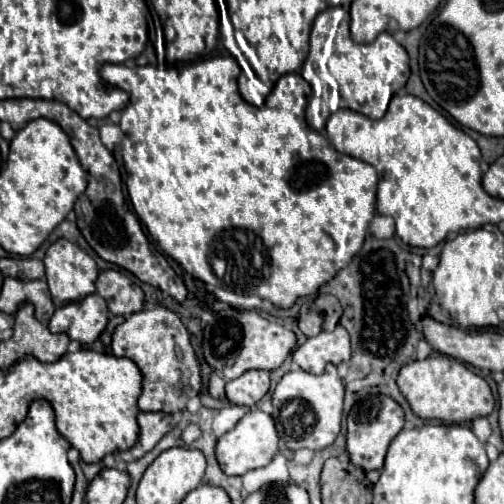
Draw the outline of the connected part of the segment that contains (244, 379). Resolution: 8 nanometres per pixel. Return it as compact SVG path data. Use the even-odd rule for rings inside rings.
M249 370L243 376L227 382L225 394L229 402L241 406L255 406L269 390L269 372L267 370Z

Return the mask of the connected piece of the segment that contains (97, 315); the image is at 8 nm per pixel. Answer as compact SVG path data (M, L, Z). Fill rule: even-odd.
M89 294L79 302L57 308L49 322L49 330L63 332L81 344L93 344L105 330L107 320L107 302L99 294Z

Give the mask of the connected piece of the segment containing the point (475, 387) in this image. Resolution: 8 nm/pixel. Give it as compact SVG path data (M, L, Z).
M433 354L425 360L405 364L405 368L401 368L399 372L397 384L401 394L409 400L413 412L425 420L461 424L481 416L489 416L495 408L495 398L489 384L481 376L471 372L463 362L443 354Z

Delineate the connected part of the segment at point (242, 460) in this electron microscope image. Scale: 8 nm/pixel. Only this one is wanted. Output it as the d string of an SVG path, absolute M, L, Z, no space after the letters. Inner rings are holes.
M249 410L239 420L239 424L233 430L229 430L227 434L223 434L217 442L219 466L225 474L233 474L233 476L243 476L249 470L267 466L277 452L279 452L279 436L275 430L275 422L269 414L265 414L261 410Z

